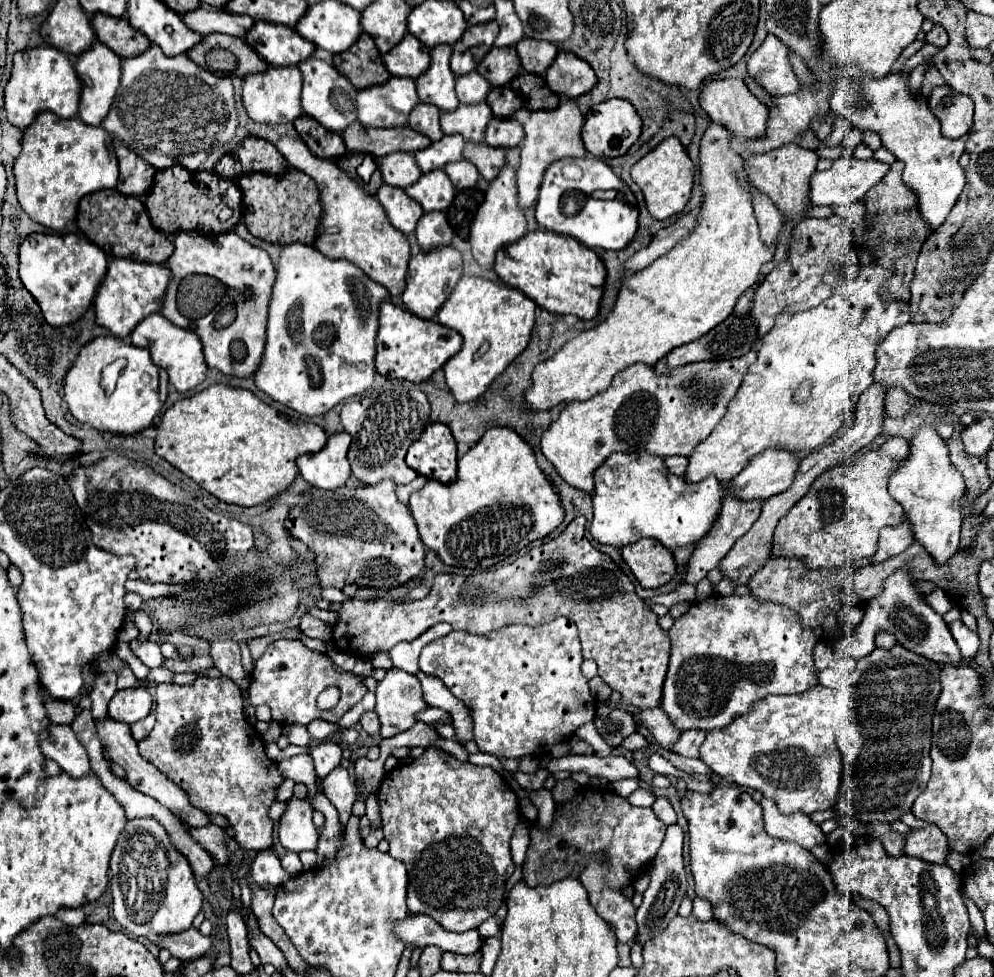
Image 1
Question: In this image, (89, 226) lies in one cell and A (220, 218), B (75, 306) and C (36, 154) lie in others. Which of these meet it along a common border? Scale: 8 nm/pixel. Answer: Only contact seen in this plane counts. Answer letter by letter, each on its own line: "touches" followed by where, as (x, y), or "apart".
A: touches (152, 223)
B: touches (96, 245)
C: touches (85, 196)

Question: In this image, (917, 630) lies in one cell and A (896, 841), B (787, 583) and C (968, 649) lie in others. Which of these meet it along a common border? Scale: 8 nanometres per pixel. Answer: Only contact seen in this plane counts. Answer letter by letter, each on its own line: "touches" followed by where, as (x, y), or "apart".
A: apart
B: touches (855, 628)
C: touches (955, 641)

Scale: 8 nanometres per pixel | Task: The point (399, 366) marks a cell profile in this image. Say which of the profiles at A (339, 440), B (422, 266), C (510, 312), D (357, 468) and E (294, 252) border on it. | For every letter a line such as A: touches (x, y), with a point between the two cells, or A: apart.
A: apart
B: touches (419, 316)
C: touches (456, 332)
D: touches (400, 379)
E: touches (376, 337)

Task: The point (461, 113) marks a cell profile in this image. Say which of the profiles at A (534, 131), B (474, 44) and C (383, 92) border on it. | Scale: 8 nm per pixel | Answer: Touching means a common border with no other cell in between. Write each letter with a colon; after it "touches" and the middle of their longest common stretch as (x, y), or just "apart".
A: apart
B: apart
C: apart

